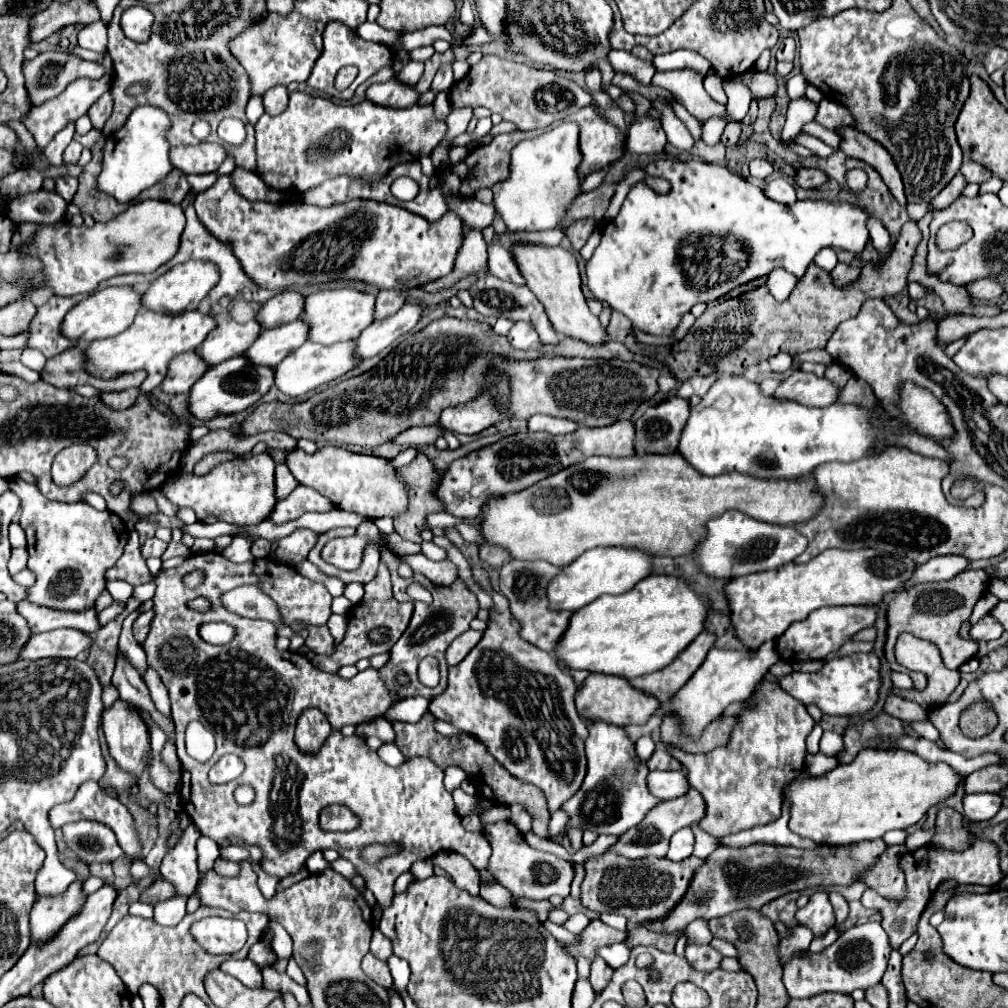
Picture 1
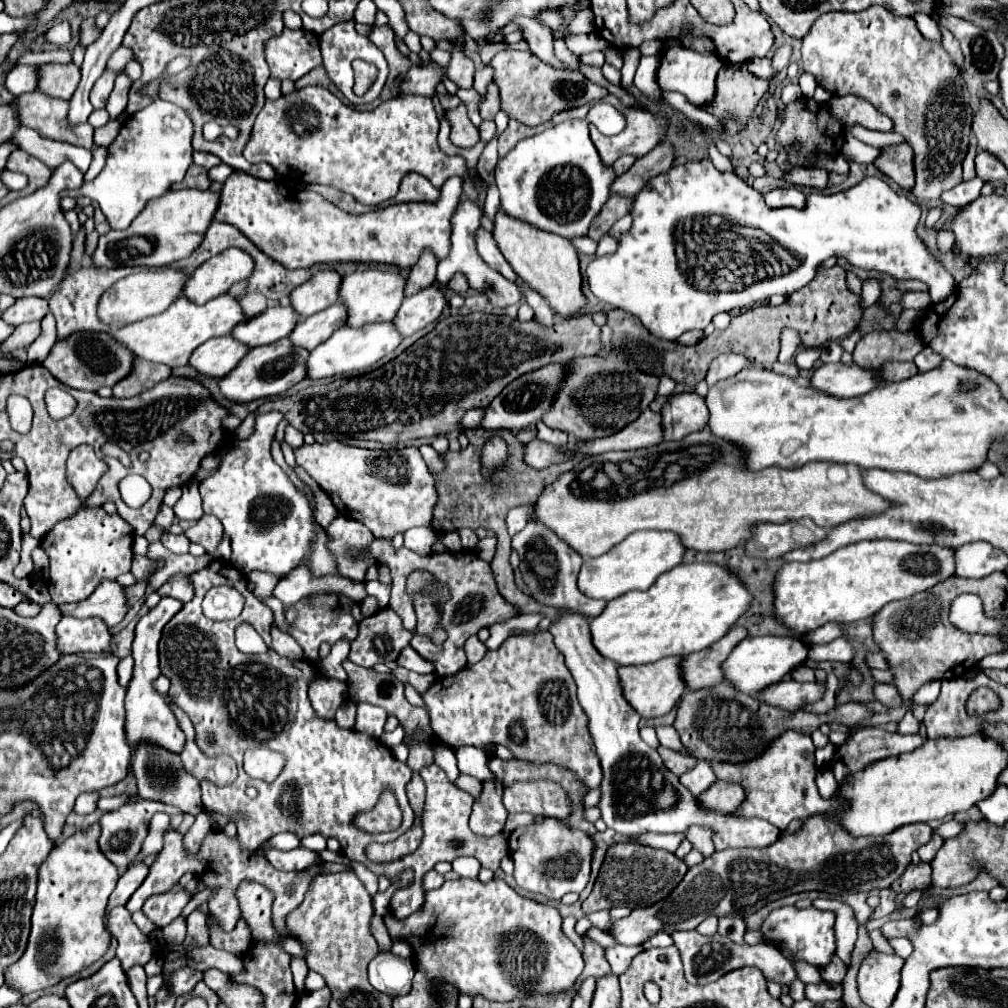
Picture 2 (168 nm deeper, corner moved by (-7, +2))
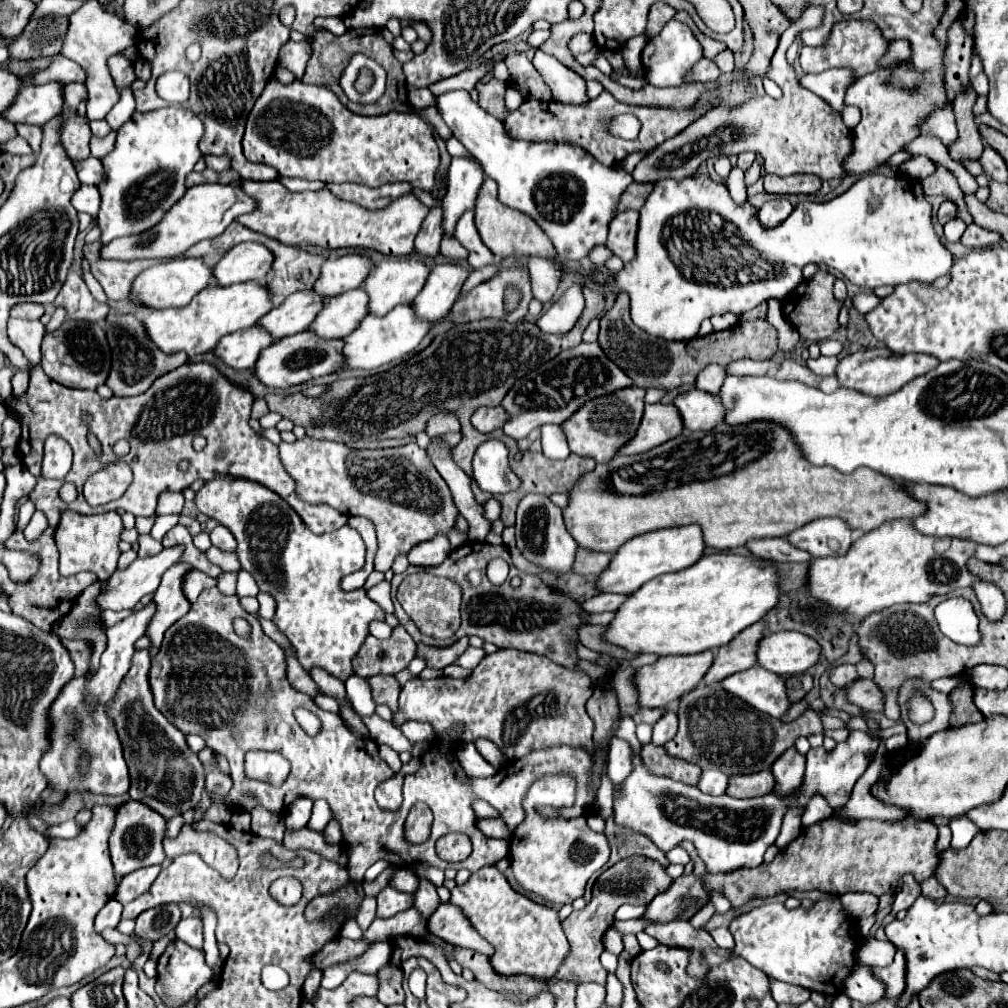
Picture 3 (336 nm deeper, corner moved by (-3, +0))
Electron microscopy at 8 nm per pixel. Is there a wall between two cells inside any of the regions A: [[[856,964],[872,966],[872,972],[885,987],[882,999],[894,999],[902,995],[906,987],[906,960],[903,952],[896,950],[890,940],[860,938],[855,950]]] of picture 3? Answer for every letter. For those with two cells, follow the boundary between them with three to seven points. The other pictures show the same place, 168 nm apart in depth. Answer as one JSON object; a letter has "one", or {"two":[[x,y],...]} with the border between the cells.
{"A":{"two":[[896,950],[890,964],[887,966],[872,966]]}}

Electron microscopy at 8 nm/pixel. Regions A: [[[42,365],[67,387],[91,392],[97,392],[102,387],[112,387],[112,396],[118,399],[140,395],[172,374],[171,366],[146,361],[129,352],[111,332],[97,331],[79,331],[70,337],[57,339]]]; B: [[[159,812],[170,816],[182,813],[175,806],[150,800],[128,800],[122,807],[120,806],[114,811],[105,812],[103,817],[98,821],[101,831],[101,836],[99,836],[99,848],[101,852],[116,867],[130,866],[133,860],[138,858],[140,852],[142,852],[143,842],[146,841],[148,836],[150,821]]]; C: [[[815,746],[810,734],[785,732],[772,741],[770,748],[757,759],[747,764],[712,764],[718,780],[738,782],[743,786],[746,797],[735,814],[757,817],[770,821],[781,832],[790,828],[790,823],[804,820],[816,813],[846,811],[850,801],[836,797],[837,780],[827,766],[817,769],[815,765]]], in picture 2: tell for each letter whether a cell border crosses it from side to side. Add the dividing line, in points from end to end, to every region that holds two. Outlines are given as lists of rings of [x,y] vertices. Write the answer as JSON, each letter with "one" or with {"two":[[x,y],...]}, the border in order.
{"A":{"two":[[134,355],[130,370],[113,387]]},"B":"one","C":{"two":[[818,769],[815,772],[814,779],[816,789],[824,798],[835,797]]}}

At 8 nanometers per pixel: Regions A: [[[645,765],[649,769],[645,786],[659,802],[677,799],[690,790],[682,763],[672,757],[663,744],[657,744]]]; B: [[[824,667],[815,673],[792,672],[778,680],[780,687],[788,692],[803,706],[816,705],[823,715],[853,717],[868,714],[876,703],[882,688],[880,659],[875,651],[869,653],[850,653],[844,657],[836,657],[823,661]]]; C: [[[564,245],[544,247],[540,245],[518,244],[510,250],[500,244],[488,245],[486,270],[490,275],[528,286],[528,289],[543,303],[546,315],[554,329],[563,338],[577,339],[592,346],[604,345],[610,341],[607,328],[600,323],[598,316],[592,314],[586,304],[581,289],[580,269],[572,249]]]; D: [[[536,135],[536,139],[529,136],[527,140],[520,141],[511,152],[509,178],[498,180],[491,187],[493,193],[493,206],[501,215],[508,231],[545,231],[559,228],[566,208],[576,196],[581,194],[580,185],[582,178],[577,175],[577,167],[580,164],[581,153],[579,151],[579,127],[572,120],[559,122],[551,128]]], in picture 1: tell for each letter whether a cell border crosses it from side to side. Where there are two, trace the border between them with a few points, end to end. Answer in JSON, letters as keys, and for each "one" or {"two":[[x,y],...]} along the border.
{"A":{"two":[[683,770],[653,769],[649,771]]},"B":"one","C":{"two":[[511,250],[518,268],[525,285]]},"D":"one"}

